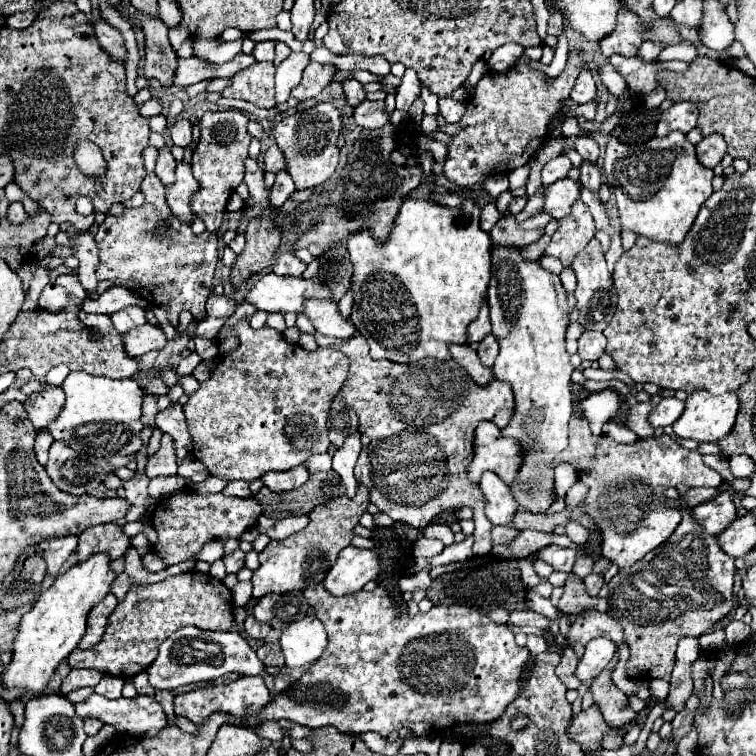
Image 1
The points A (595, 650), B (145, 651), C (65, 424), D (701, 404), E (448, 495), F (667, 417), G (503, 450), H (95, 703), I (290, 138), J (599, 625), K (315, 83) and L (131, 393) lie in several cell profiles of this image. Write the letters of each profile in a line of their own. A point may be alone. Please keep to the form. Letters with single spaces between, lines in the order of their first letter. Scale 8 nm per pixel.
A
B
C L
D
E
F
G
H
I
J
K

